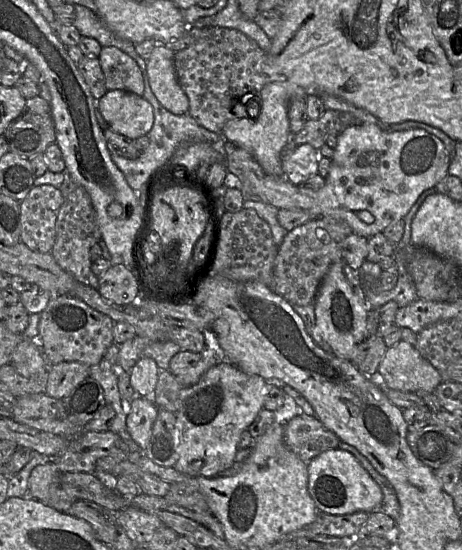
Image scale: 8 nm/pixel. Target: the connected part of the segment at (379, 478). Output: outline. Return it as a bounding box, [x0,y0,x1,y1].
[338,442,400,520]

